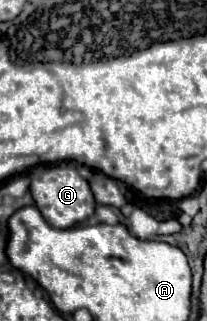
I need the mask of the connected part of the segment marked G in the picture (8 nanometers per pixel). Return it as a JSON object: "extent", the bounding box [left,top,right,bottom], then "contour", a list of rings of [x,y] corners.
{"extent":[31,162,95,228],"contour":[[[69,162],[46,164],[31,170],[31,196],[43,218],[53,228],[71,228],[73,224],[87,220],[95,210],[95,200],[87,180],[81,178],[76,167]]]}

